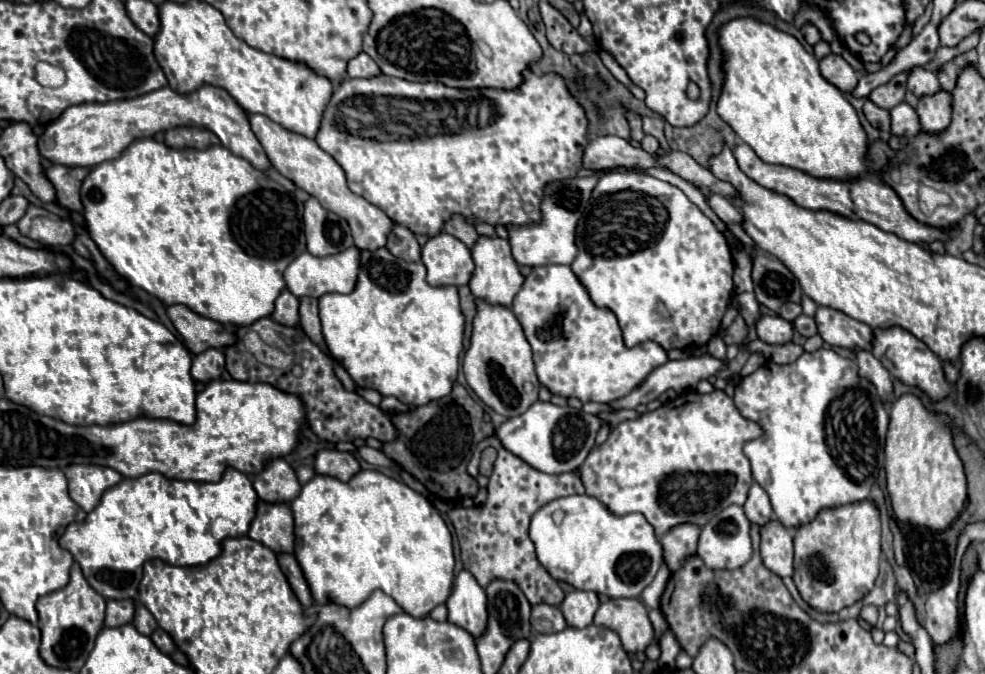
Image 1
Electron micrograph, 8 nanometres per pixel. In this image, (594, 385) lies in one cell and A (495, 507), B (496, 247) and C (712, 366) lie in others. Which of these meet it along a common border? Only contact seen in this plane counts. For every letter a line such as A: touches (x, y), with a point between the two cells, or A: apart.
A: apart
B: touches (518, 290)
C: touches (638, 384)

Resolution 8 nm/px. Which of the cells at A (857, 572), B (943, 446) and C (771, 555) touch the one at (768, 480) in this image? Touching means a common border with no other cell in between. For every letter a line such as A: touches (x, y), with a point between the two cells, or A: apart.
A: touches (829, 507)
B: touches (885, 439)
C: touches (783, 524)

